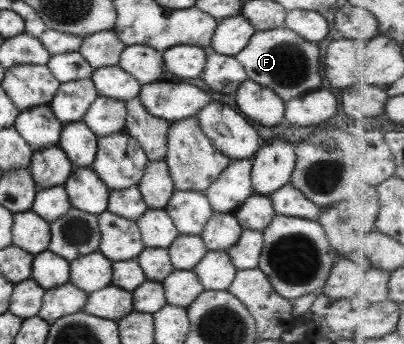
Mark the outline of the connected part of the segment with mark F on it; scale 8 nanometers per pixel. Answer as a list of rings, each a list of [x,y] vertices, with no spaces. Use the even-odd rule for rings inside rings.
[[[287,27],[271,30],[255,31],[247,45],[234,56],[243,67],[246,80],[255,82],[275,93],[284,103],[291,98],[311,93],[325,86],[321,74],[322,50],[317,52],[317,46],[305,42]]]

